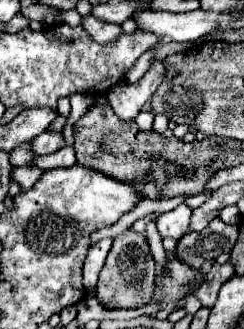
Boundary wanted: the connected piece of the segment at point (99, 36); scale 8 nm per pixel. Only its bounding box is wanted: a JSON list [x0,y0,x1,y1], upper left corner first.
[82,16,122,44]

